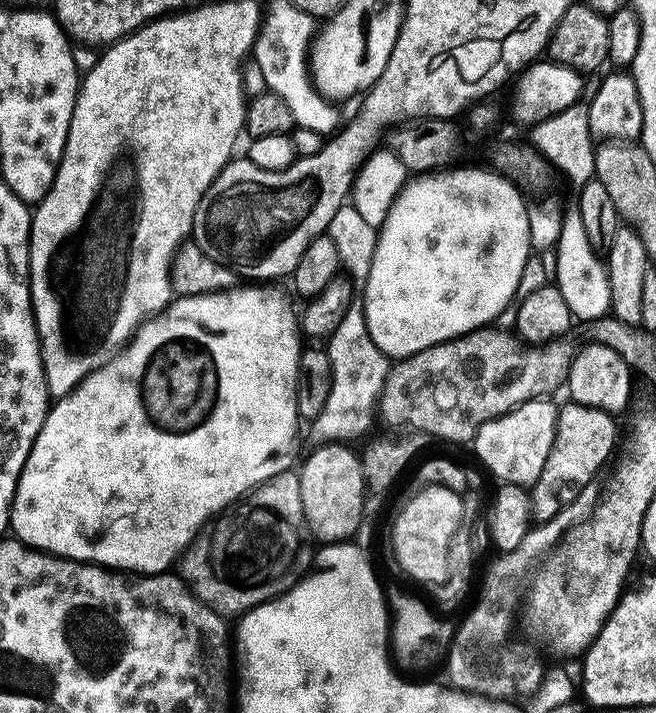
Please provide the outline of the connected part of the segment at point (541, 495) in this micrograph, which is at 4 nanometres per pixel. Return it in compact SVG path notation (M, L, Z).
M567 403L559 405L554 442L550 446L550 458L546 458L542 474L538 474L536 483L530 488L532 519L536 522L554 518L563 508L574 502L579 492L599 477L600 467L610 460L618 444L616 424L612 421L615 419L609 413L585 404Z

